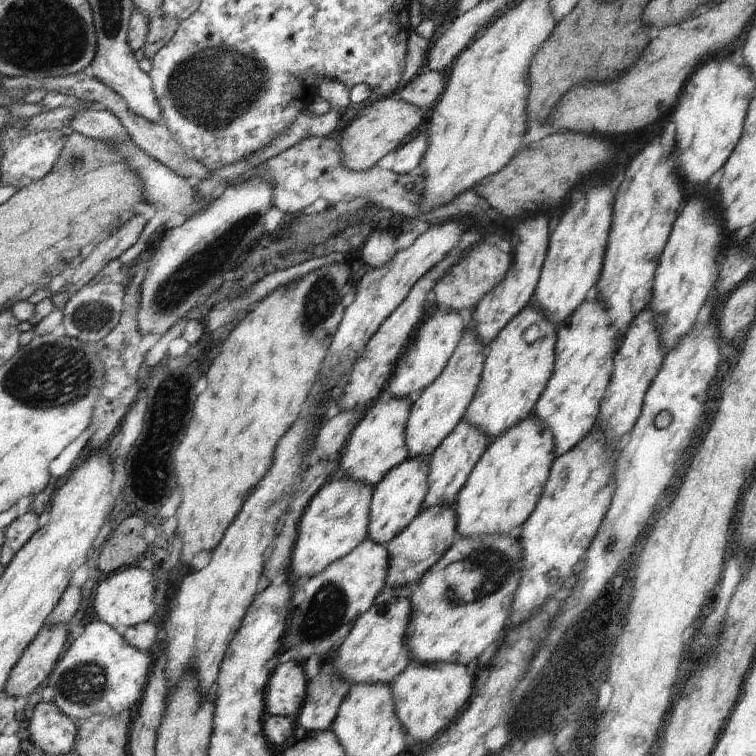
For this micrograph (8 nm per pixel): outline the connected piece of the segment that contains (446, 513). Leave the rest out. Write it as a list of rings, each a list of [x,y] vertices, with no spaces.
[[[455,505],[424,508],[402,533],[385,544],[390,552],[390,570],[386,584],[392,587],[417,584],[447,554],[458,537],[458,514]]]

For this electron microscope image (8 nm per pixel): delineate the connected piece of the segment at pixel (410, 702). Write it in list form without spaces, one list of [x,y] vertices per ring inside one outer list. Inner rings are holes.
[[[410,661],[410,665],[392,683],[396,711],[402,720],[403,726],[409,734],[410,742],[425,742],[435,738],[441,730],[451,724],[451,718],[441,718],[439,712],[447,708],[447,714],[453,714],[457,719],[459,708],[465,704],[473,690],[473,678],[467,674],[467,668],[461,663]]]

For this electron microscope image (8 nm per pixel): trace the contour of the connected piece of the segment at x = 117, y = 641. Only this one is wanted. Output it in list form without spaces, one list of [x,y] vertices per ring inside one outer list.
[[[98,619],[85,622],[84,632],[66,650],[48,681],[54,689],[54,703],[65,714],[79,722],[97,713],[112,717],[123,710],[136,712],[149,682],[149,672],[151,672],[151,656],[131,646],[114,626]]]

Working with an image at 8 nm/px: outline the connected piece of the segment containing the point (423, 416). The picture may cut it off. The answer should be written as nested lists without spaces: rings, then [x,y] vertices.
[[[467,326],[462,331],[463,338],[459,337],[458,348],[455,349],[441,376],[414,398],[414,406],[406,428],[406,443],[413,457],[431,456],[438,446],[442,445],[443,440],[457,428],[459,421],[465,416],[466,409],[477,392],[487,349]]]

